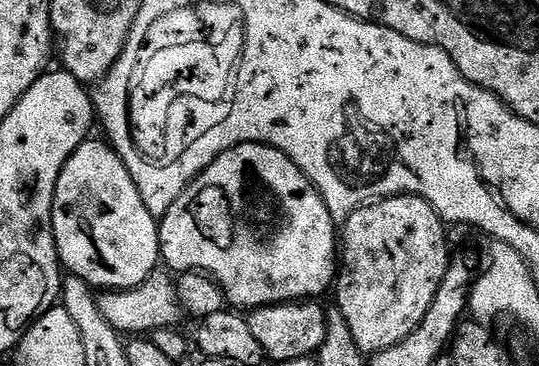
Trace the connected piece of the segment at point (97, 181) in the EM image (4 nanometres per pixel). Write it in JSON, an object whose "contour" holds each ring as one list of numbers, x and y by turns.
{"contour":[[98,140,82,141,77,151,69,155,57,179,57,191,53,195,55,246,62,268,96,290,136,289,145,283,145,279,149,279,151,273,156,272,160,264,159,221,151,214,149,207,145,207,137,191,137,183,133,183,133,178,129,175,129,167,106,140]]}

